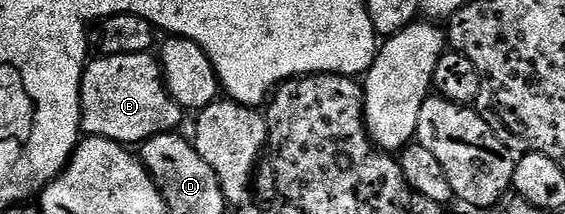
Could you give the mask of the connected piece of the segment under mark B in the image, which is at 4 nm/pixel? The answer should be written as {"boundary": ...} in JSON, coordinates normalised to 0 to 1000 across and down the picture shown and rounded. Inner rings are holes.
{"boundary":[[[181,257],[156,280],[143,364],[145,617],[154,640],[184,640],[227,687],[251,682],[253,664],[287,621],[312,617],[327,547],[288,383],[288,313],[280,262]]]}

